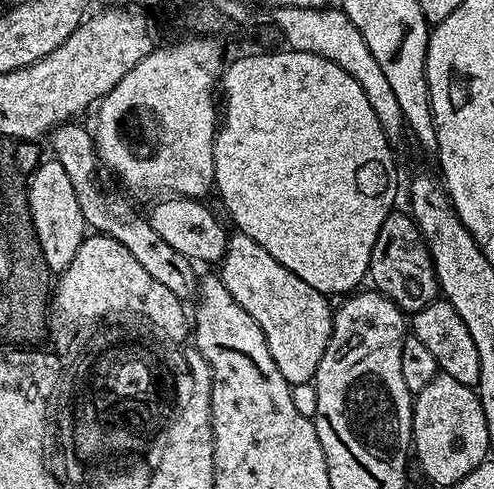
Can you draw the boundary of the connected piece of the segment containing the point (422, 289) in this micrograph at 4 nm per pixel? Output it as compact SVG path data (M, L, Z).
M393 211L381 223L381 231L377 231L377 243L373 243L373 255L369 270L369 281L374 288L383 293L393 304L402 309L404 314L414 315L422 311L426 305L431 305L440 296L439 280L435 278L435 268L431 262L431 251L427 247L427 240L421 235L418 223L410 212Z

